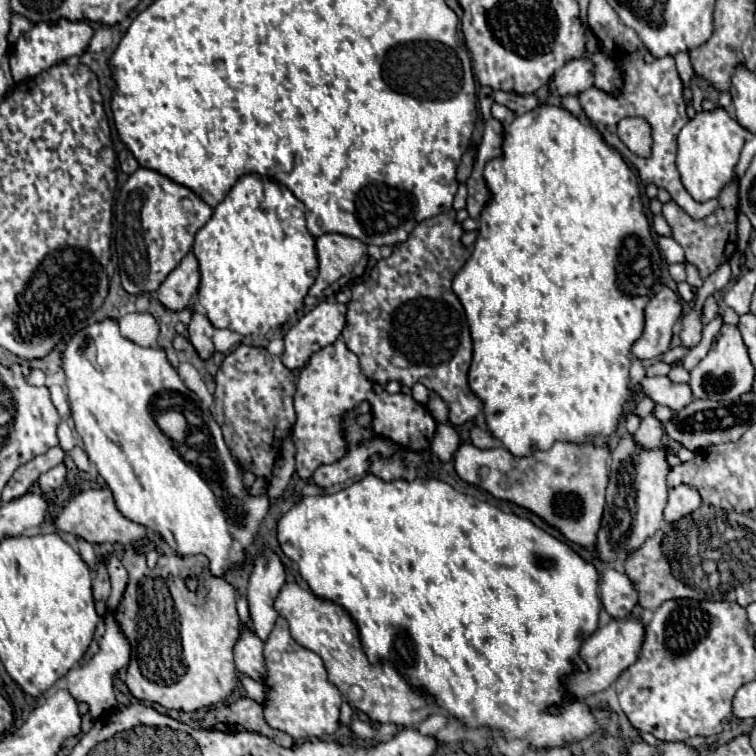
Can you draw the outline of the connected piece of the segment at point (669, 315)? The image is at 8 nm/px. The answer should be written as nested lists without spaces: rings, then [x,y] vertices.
[[[664,287],[646,305],[646,321],[640,339],[632,345],[636,359],[656,359],[668,351],[672,339],[672,327],[682,315],[680,297]]]

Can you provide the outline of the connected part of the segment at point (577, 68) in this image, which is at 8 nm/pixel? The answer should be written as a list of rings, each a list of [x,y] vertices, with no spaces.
[[[590,59],[568,61],[552,79],[552,91],[558,95],[578,95],[594,83],[594,63]]]

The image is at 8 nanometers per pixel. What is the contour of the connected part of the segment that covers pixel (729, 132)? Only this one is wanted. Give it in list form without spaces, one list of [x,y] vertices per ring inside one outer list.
[[[724,109],[702,111],[690,119],[678,135],[678,159],[676,167],[682,177],[682,185],[692,195],[694,201],[706,203],[716,199],[720,191],[730,183],[732,171],[740,159],[740,151],[744,147],[746,129],[740,127]]]

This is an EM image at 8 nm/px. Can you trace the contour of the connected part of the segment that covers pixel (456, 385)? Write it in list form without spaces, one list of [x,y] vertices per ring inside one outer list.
[[[448,211],[448,213],[440,213],[440,215],[432,217],[432,219],[426,219],[426,221],[418,223],[418,225],[412,229],[412,233],[408,235],[408,239],[406,239],[404,243],[398,243],[398,245],[394,247],[394,251],[392,251],[392,255],[390,255],[388,259],[380,259],[380,261],[374,265],[374,269],[372,269],[372,273],[370,273],[370,279],[368,279],[366,283],[360,283],[360,285],[354,285],[354,287],[352,287],[352,301],[348,303],[348,323],[346,323],[344,331],[342,331],[342,337],[344,337],[346,347],[358,357],[360,367],[362,367],[364,375],[368,375],[368,379],[372,379],[372,381],[376,381],[376,383],[380,383],[380,385],[384,385],[384,383],[388,383],[388,381],[398,381],[400,385],[408,385],[408,387],[412,387],[414,383],[422,383],[426,389],[436,391],[436,393],[446,401],[448,411],[450,411],[450,423],[452,423],[452,425],[462,425],[462,423],[466,423],[466,421],[472,421],[476,415],[480,415],[482,409],[484,409],[484,405],[482,405],[482,401],[480,401],[480,399],[470,391],[470,387],[468,387],[468,367],[470,367],[470,361],[472,361],[472,339],[470,339],[470,331],[468,331],[468,323],[466,323],[466,315],[464,315],[462,303],[458,301],[458,297],[456,297],[454,291],[452,291],[452,279],[456,277],[456,273],[464,267],[464,263],[466,263],[468,257],[470,257],[468,249],[462,247],[462,243],[460,243],[460,235],[462,235],[464,231],[462,231],[462,227],[456,223],[454,217],[456,217],[456,213],[454,213],[454,211]]]

